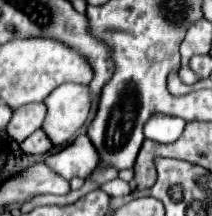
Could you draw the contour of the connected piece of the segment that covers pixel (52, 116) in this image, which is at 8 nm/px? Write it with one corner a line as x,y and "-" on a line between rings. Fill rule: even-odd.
64,83
44,99
44,105
48,111
42,123
42,131
56,147
60,147
72,141
78,129
88,119
90,113
88,87

